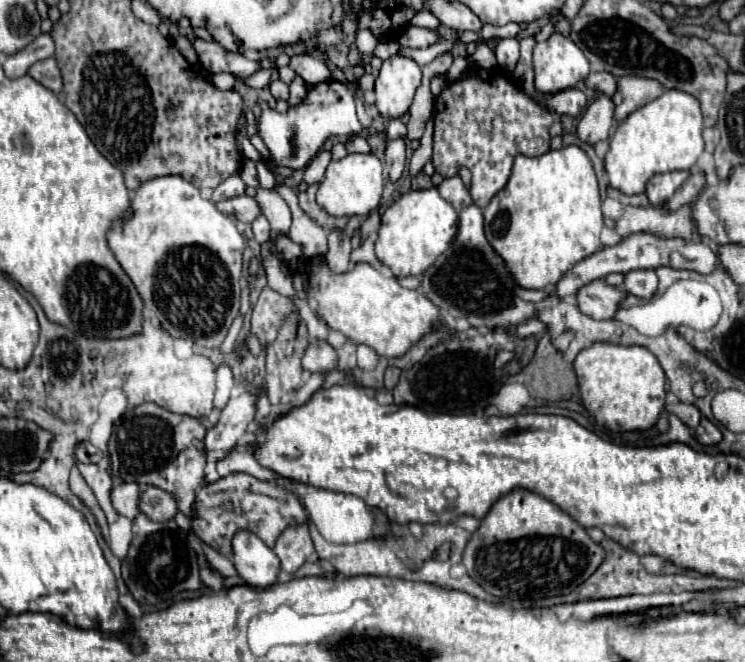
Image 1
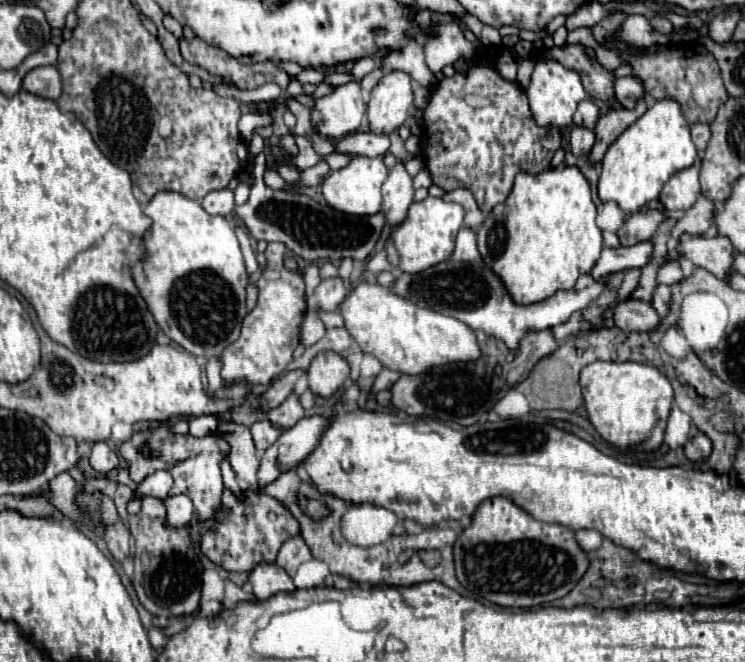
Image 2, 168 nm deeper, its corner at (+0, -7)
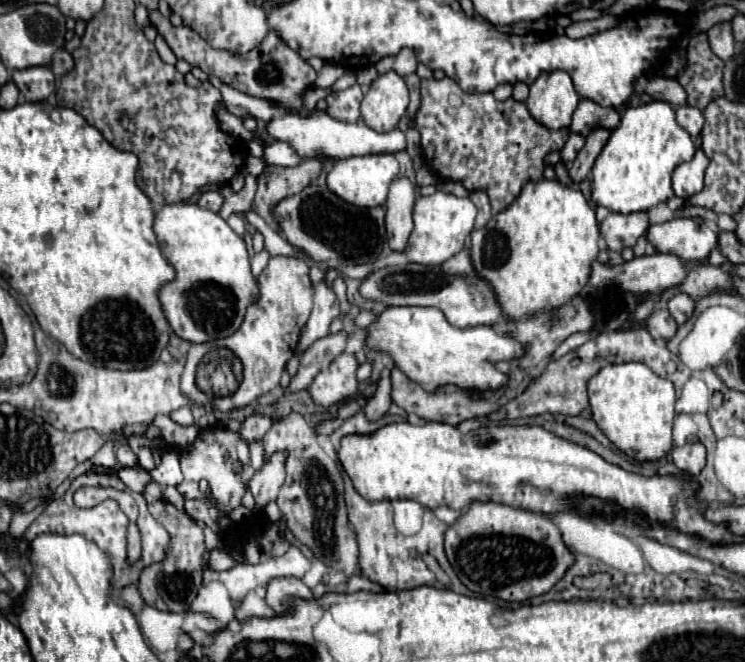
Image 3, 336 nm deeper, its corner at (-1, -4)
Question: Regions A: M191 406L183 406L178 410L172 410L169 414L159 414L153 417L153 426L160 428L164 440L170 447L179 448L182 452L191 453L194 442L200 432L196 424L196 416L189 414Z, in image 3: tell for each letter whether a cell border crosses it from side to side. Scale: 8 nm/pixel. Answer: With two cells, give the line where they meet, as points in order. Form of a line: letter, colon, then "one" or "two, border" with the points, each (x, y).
A: two, border (168, 414), (180, 425), (195, 424)

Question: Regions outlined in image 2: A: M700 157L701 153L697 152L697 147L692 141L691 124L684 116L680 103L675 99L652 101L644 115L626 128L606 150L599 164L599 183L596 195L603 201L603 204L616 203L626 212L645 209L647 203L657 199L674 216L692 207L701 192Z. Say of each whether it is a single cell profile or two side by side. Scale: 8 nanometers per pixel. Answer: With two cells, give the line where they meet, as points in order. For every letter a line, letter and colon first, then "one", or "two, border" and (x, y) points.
A: two, border (698, 160), (690, 166), (678, 170), (661, 187), (658, 199)

